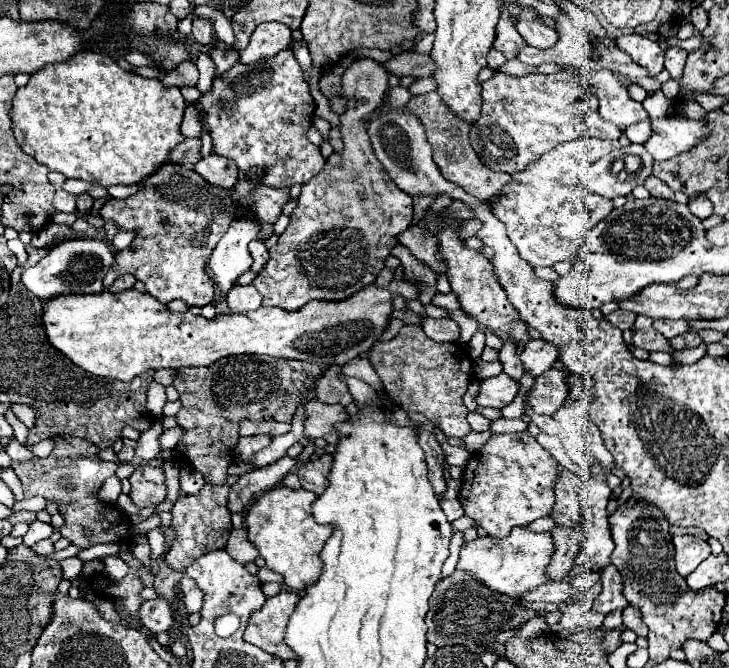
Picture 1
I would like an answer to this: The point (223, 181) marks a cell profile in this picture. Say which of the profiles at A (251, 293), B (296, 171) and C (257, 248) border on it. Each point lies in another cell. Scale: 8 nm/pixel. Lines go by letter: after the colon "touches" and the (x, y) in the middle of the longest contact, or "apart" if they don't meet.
A: apart
B: touches (229, 159)
C: apart

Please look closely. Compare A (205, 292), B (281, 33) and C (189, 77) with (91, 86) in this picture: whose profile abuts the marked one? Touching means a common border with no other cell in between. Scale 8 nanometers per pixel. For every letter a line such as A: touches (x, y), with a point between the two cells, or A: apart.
A: touches (154, 171)
B: apart
C: touches (168, 86)

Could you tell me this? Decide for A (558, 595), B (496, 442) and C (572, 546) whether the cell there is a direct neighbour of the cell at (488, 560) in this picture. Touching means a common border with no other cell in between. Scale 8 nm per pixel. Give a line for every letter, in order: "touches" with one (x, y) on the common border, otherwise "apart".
A: touches (533, 587)
B: touches (509, 532)
C: touches (551, 556)

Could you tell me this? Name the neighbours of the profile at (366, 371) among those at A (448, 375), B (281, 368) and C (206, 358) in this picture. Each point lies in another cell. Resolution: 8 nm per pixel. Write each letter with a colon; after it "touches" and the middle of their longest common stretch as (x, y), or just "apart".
A: touches (376, 373)
B: apart
C: touches (351, 359)

